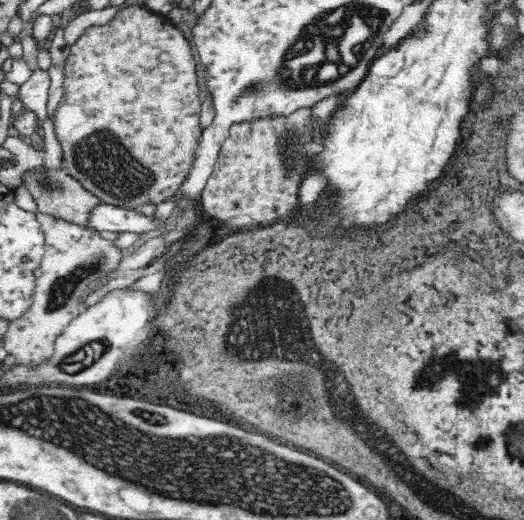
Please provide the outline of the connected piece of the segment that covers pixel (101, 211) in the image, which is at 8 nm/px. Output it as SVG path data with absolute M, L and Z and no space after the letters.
M95 204L87 214L85 225L98 232L148 232L156 230L162 224L153 222L138 212L125 208L116 208L108 204Z

